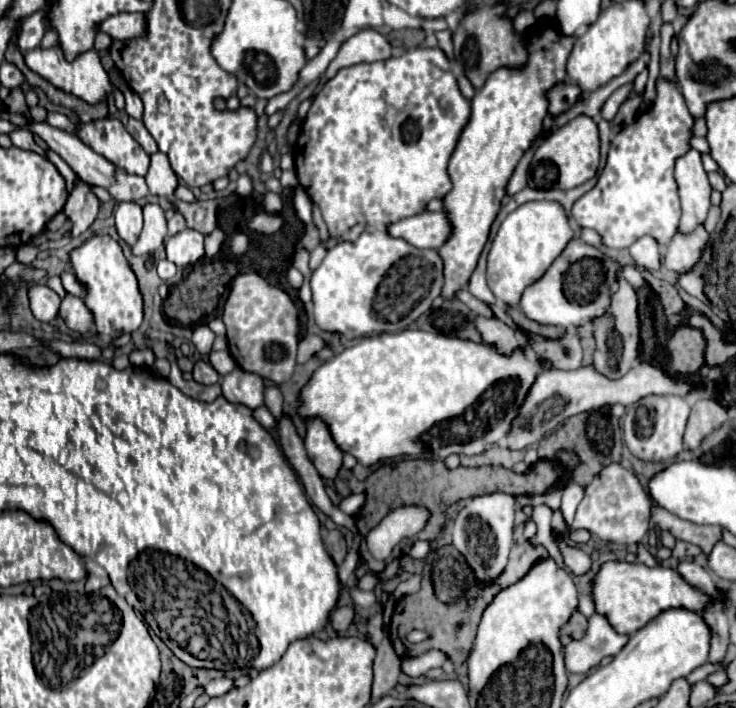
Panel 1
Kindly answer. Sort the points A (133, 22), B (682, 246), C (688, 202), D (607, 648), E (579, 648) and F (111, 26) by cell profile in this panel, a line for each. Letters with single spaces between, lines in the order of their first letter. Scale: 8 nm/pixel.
A F
B
C
D E

